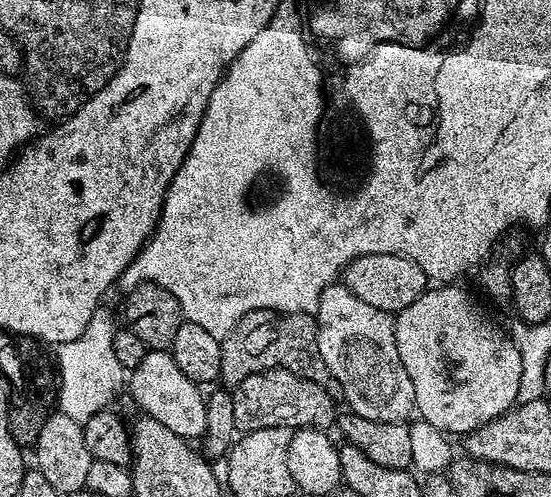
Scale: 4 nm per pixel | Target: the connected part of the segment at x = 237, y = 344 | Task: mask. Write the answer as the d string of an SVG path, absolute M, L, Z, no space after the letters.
M258 309L252 313L245 314L233 327L233 331L222 338L221 344L221 371L219 376L222 384L227 387L234 387L254 373L260 373L266 369L284 369L290 373L301 375L317 387L325 387L325 391L336 399L342 398L341 383L325 367L325 359L321 359L321 351L317 347L317 331L319 330L318 320L310 313L277 313L273 309Z

